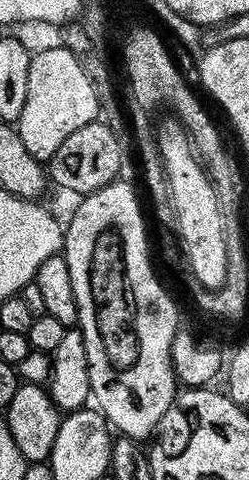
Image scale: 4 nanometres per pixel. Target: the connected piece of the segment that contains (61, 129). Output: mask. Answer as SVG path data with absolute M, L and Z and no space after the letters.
M65 48L40 51L33 54L28 67L28 95L24 99L24 111L20 111L16 128L20 143L40 163L50 157L72 135L88 123L99 120L100 108L92 86L84 75L76 58Z

